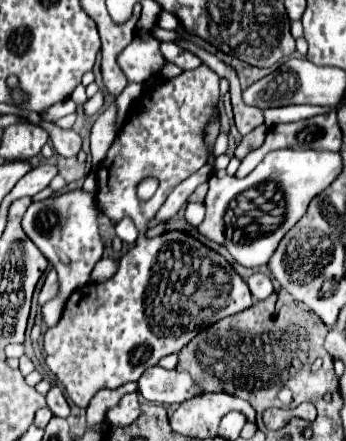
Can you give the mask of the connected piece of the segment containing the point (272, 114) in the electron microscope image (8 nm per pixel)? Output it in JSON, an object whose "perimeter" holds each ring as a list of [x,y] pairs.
{"perimeter":[[[294,105],[294,107],[274,107],[274,109],[266,109],[263,111],[264,123],[268,127],[278,125],[278,123],[290,123],[300,121],[300,119],[308,119],[320,113],[326,113],[330,109],[326,107],[314,105]]]}

